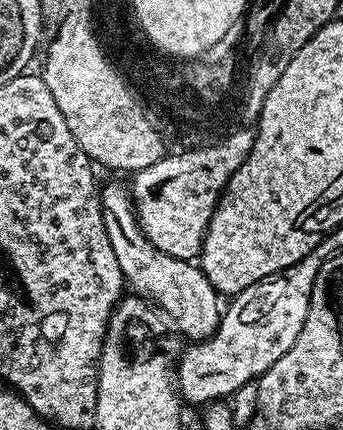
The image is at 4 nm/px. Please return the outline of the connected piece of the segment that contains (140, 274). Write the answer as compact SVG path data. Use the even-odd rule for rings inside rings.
M101 184L101 213L103 226L107 230L107 239L111 242L111 250L115 250L115 258L119 262L119 270L124 276L126 285L136 295L144 296L151 304L157 305L173 322L173 327L189 342L208 340L217 330L221 322L222 309L217 308L219 293L207 282L196 263L179 258L171 258L171 254L163 254L143 234L137 221L130 189L121 184Z

